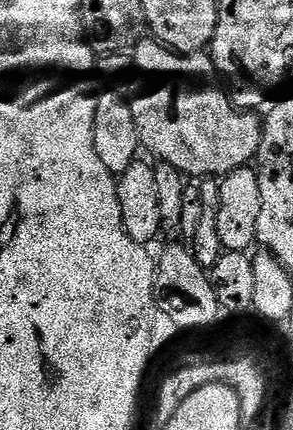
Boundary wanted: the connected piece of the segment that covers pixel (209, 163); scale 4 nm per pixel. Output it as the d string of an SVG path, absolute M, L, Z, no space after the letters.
M142 39L133 46L132 52L134 55L134 73L138 77L138 94L135 97L129 98L130 106L132 107L132 119L136 119L136 127L138 128L138 139L143 150L146 149L150 153L155 153L155 158L164 163L172 163L172 167L179 169L181 173L186 174L187 178L194 179L221 179L227 173L236 171L237 169L249 166L251 162L258 156L258 148L262 142L262 123L263 118L254 111L243 111L234 104L231 94L225 93L224 90L218 86L219 78L216 76L216 66L214 64L213 56L207 55L205 52L201 53L176 53L172 49L167 49L161 41L157 39Z

